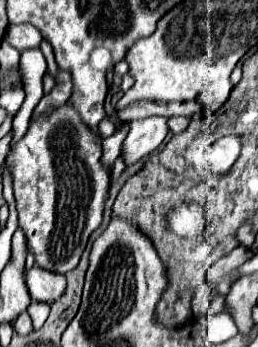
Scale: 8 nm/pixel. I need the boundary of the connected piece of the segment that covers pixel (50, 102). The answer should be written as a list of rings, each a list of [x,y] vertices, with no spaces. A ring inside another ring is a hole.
[[[43,40],[40,44],[40,49],[47,62],[47,72],[56,80],[56,86],[54,86],[54,90],[52,90],[48,96],[42,96],[42,100],[40,100],[38,106],[34,108],[32,122],[34,122],[36,118],[40,118],[42,114],[50,114],[50,112],[56,110],[58,106],[62,106],[62,104],[70,98],[70,88],[72,88],[70,73],[58,68],[50,43]]]

